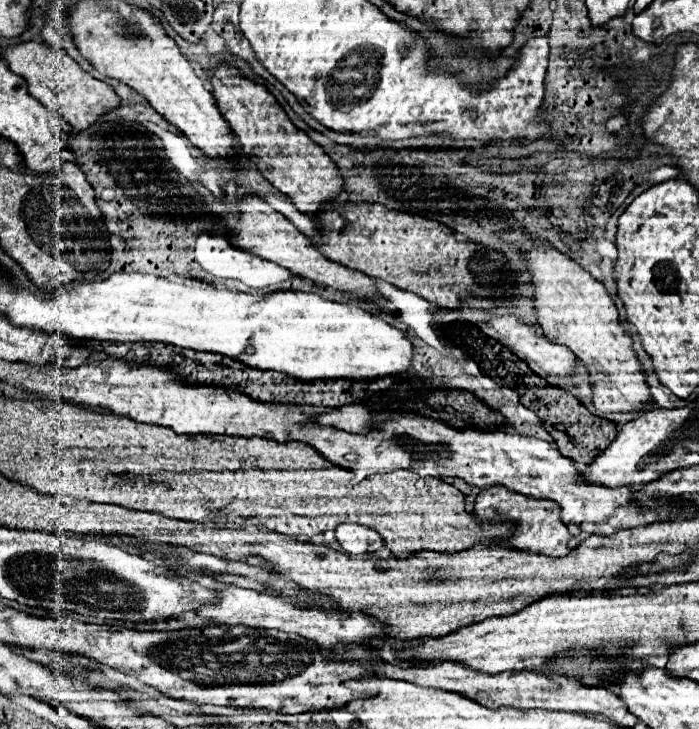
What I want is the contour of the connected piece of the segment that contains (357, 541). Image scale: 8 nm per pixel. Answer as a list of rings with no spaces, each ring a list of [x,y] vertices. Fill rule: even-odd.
[[[339,524],[335,536],[339,546],[351,556],[373,554],[383,546],[383,538],[375,530],[361,524]]]

